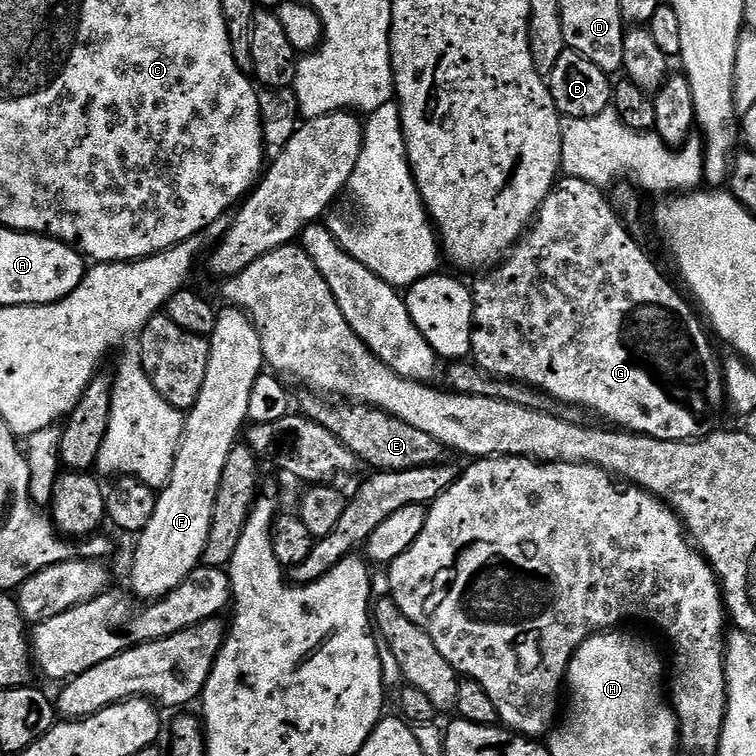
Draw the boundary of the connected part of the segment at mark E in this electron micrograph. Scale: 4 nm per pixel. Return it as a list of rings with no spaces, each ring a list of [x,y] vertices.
[[[305,395],[303,415],[310,417],[314,422],[326,426],[346,450],[355,454],[357,461],[369,464],[369,469],[382,472],[401,472],[415,468],[431,468],[441,463],[442,454],[446,449],[430,434],[410,426],[410,422],[402,422],[390,414],[380,411],[379,408],[369,408],[359,404],[349,403],[344,408],[327,408],[325,401],[319,395]]]

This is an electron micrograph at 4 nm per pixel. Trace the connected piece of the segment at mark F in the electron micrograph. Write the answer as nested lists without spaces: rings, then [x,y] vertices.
[[[228,306],[225,309],[224,313],[221,311],[216,317],[216,325],[210,337],[210,362],[206,366],[206,382],[202,382],[202,394],[198,394],[198,402],[193,408],[187,409],[182,442],[174,458],[174,470],[168,483],[159,489],[154,515],[138,533],[137,540],[140,541],[137,542],[136,553],[132,556],[130,588],[144,602],[162,599],[170,594],[170,590],[177,588],[194,569],[201,567],[206,538],[210,538],[210,522],[214,518],[214,498],[218,498],[218,482],[222,482],[222,470],[226,467],[226,458],[230,458],[230,450],[236,447],[245,431],[250,390],[254,390],[254,382],[266,368],[262,338],[258,338],[258,330],[252,319],[238,308]]]

